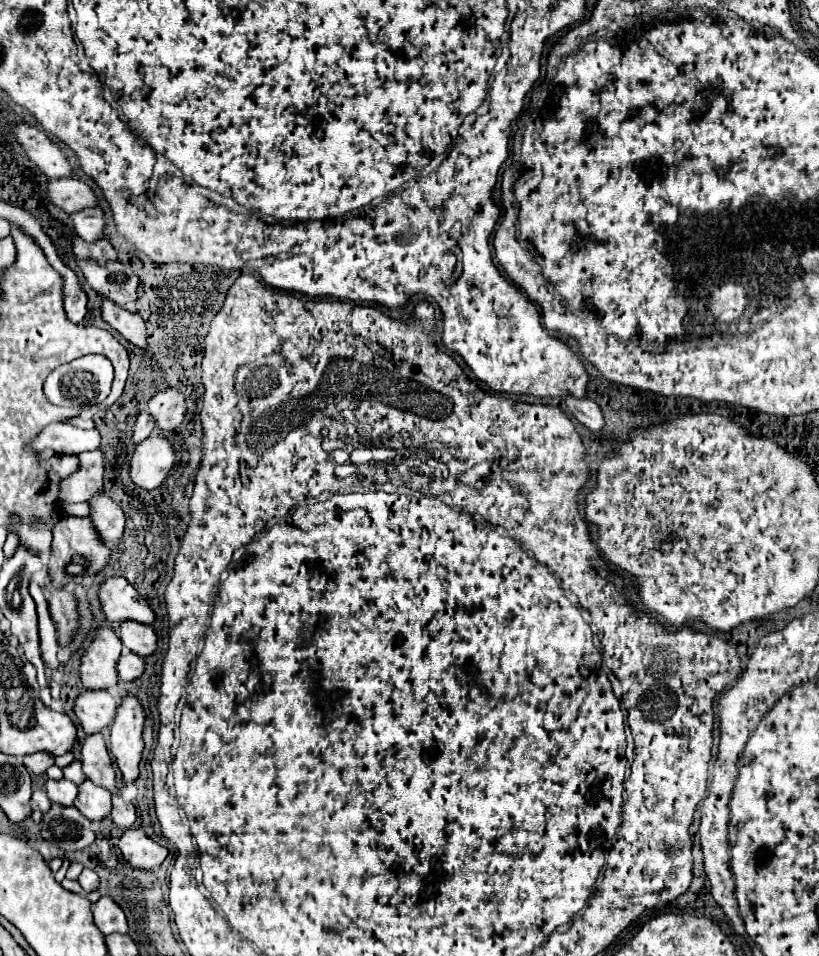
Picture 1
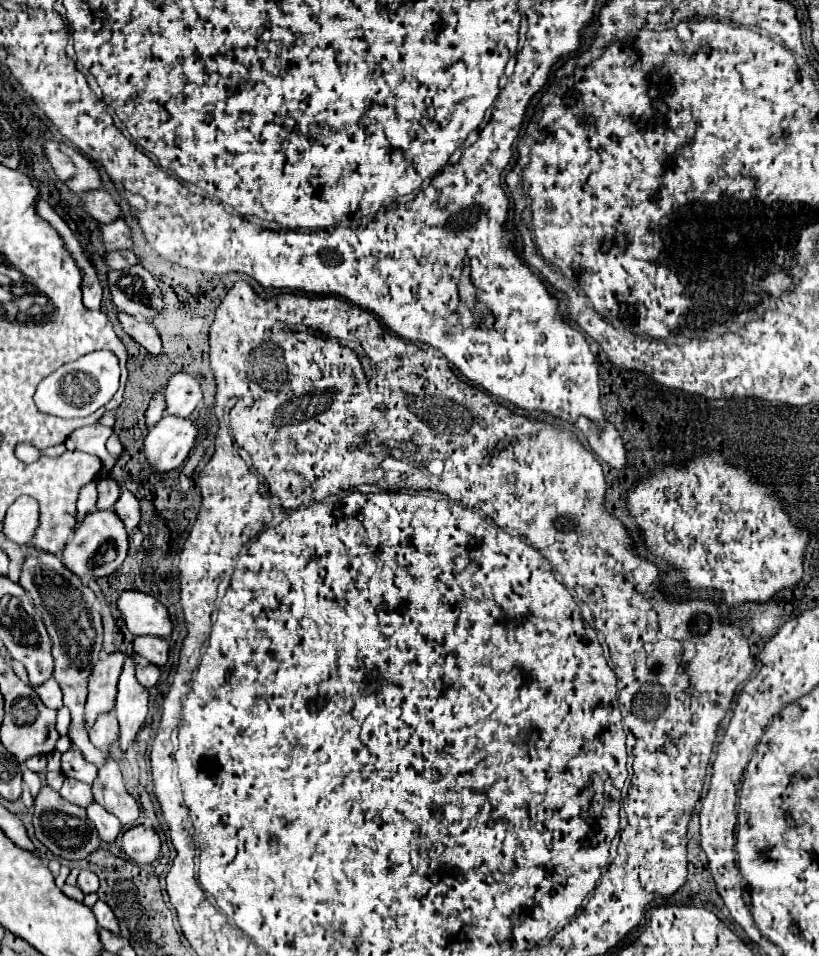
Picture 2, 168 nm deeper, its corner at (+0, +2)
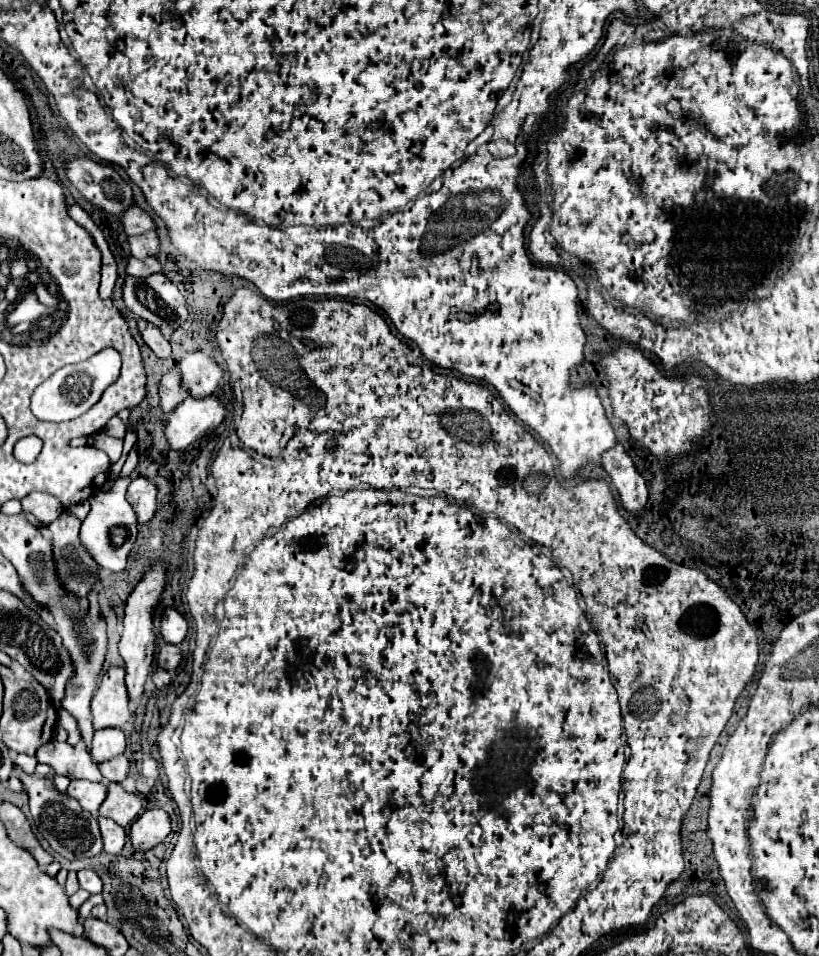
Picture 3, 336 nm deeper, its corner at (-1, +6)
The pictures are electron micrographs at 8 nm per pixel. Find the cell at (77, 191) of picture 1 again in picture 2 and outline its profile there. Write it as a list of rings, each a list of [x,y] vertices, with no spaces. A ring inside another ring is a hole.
[[[100,189],[96,193],[88,193],[88,199],[86,199],[86,205],[84,207],[86,207],[86,211],[98,223],[114,223],[116,219],[122,219],[124,217],[120,205],[104,189]]]

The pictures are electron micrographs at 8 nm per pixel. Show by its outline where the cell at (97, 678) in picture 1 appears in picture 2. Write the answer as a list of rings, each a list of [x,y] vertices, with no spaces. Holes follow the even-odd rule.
[[[124,653],[108,655],[94,665],[90,685],[88,685],[88,701],[86,701],[86,723],[94,725],[98,715],[114,711],[116,703],[116,685],[122,671]]]

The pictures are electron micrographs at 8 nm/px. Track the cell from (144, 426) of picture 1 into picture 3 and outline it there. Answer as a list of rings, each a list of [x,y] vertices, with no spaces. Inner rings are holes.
[[[171,369],[161,377],[159,383],[159,407],[163,413],[171,413],[177,403],[181,403],[187,397],[185,389],[181,389],[181,375],[177,369]]]

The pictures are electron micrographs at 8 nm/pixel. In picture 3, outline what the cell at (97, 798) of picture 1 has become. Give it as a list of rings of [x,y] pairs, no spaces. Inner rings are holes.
[[[97,817],[97,821],[99,821],[99,827],[101,827],[105,851],[111,853],[111,855],[121,853],[121,849],[125,845],[125,829],[121,825],[117,825],[115,821],[109,821],[107,817]]]

